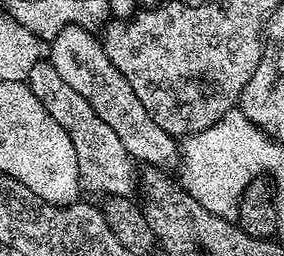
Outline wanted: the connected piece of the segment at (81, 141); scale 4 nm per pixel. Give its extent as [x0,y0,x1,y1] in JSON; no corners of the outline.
[35,92,137,198]

